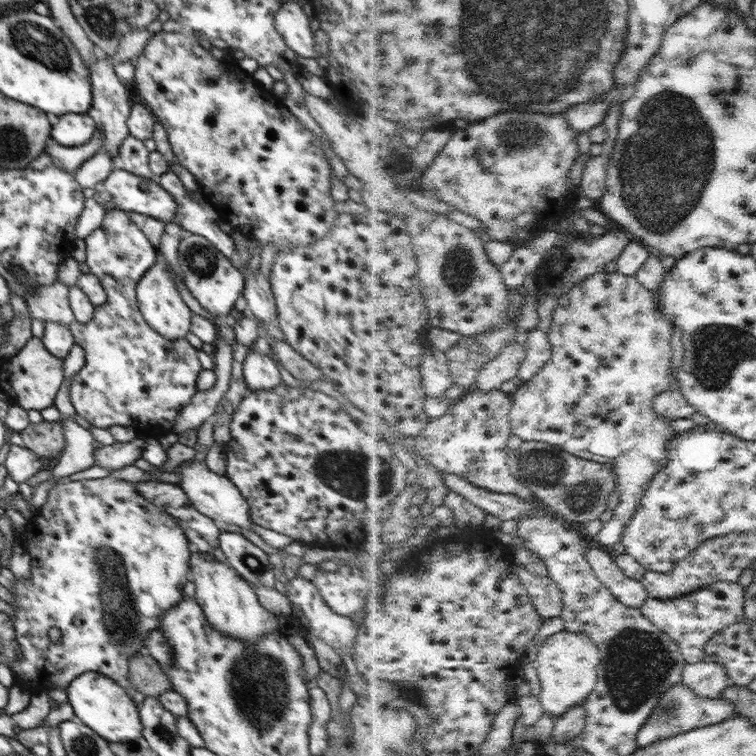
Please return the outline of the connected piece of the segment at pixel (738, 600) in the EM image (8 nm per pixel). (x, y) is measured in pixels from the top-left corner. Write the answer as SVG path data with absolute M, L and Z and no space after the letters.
M716 582L686 596L662 600L650 597L641 608L643 613L668 632L683 649L689 663L704 661L707 647L720 631L740 622L746 615L747 587L740 582Z

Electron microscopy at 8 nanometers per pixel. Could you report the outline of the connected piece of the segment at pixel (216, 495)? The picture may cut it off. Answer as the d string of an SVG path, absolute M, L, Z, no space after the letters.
M204 462L182 463L176 470L180 474L181 481L178 482L182 492L186 493L192 507L203 516L216 522L225 522L234 529L240 527L252 531L254 528L253 520L250 519L249 505L241 496L241 492L236 488L229 478L214 474Z

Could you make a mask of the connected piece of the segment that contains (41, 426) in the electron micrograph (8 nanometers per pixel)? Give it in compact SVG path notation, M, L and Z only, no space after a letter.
M62 416L56 422L30 423L24 430L19 432L24 447L33 450L50 465L54 464L52 458L60 458L62 449L66 445L64 428L62 428L62 421L66 418L67 416Z

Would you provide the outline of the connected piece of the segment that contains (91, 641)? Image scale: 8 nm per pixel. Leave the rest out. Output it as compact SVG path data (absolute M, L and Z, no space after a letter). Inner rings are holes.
M106 476L100 479L84 479L82 481L59 482L50 486L48 491L48 500L29 522L29 528L18 534L20 545L29 553L31 559L31 570L29 578L16 579L14 587L10 588L10 594L14 598L11 605L14 610L15 640L18 644L20 655L16 655L16 662L10 661L10 668L15 676L16 685L26 689L31 695L46 692L52 688L64 688L73 682L76 676L86 672L99 672L116 682L129 679L128 660L132 656L146 650L145 643L148 636L153 631L160 630L160 620L164 612L174 608L185 596L184 585L190 581L189 567L189 541L184 535L183 529L178 525L177 520L169 516L166 512L160 511L154 504L144 500L140 492L136 492L136 483ZM52 628L62 630L60 640L52 640L48 632Z

